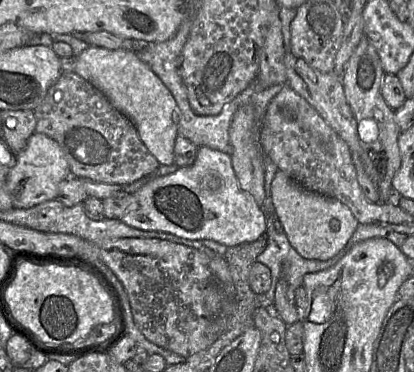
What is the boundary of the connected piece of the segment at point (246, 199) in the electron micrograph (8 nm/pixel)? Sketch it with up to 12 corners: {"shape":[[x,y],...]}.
{"shape":[[199,147],[150,181],[120,220],[136,229],[254,242],[265,213],[231,156]]}

